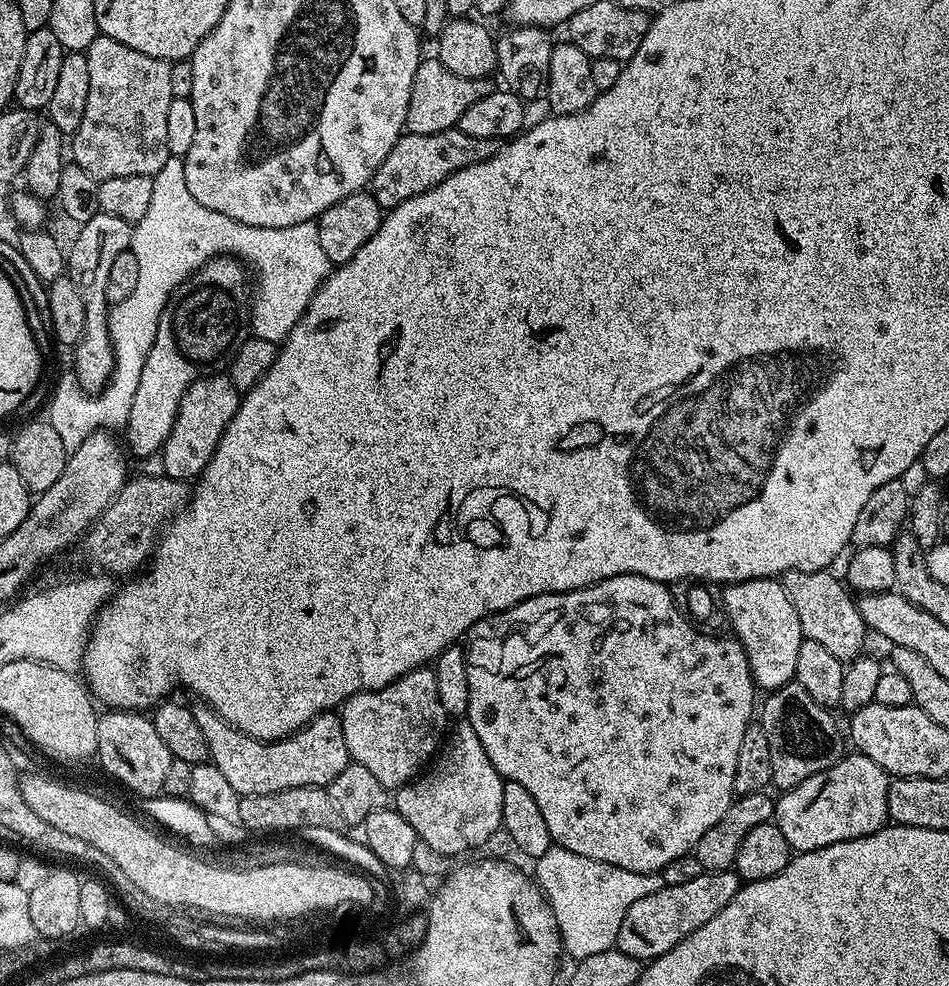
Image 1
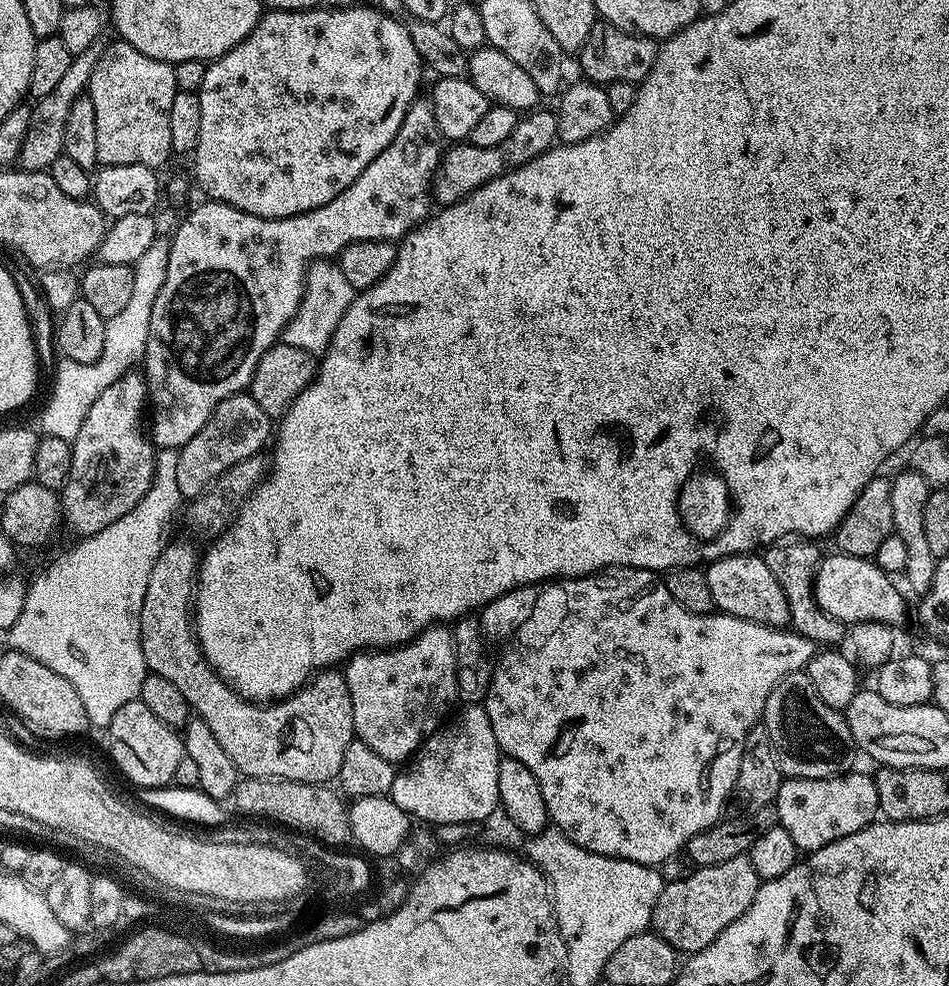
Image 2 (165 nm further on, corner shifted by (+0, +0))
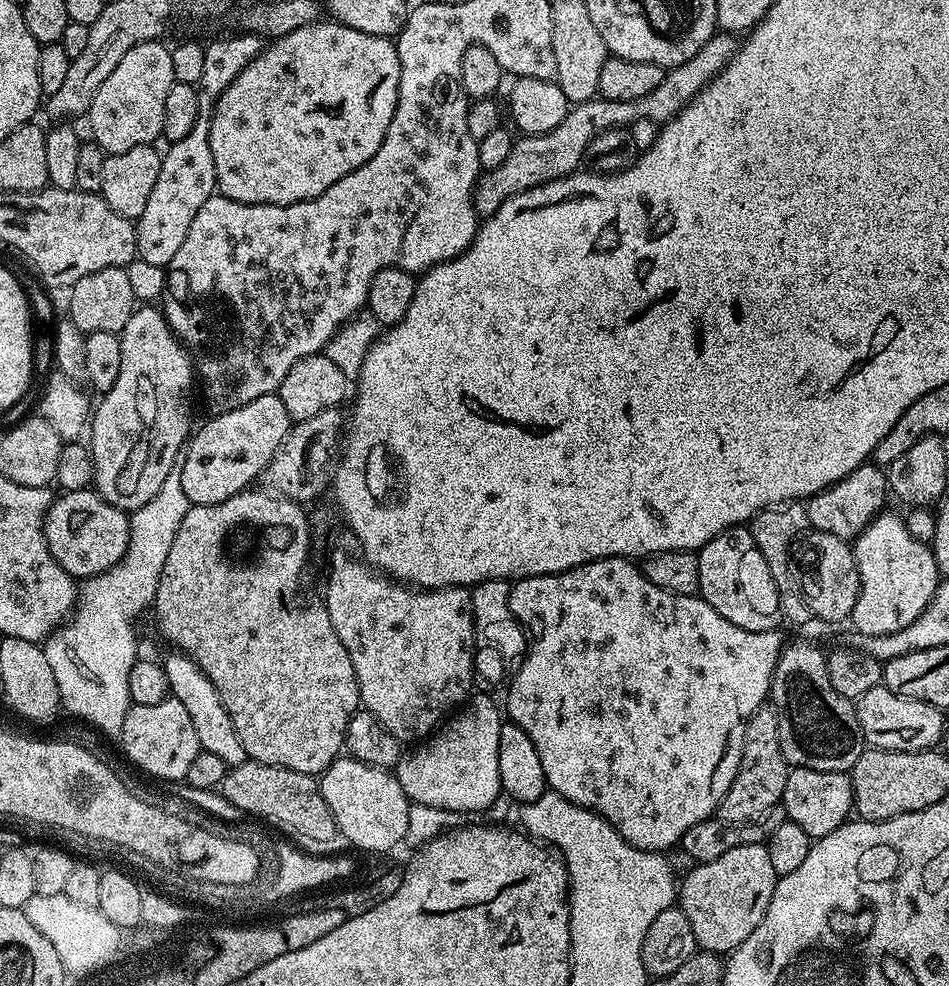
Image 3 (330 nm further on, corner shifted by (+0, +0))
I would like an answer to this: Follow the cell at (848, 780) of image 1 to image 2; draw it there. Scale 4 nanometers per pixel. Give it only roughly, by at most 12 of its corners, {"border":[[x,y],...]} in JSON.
{"border":[[788,778],[774,801],[801,853],[877,819],[875,779]]}

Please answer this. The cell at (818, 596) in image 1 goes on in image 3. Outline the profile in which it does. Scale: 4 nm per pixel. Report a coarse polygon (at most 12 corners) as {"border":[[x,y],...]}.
{"border":[[763,508],[752,537],[780,591],[785,621],[813,615],[794,575],[794,545],[809,531],[808,509]]}

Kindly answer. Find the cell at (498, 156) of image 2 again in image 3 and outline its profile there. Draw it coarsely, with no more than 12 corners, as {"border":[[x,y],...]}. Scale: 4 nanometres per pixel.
{"border":[[716,35],[630,102],[573,104],[554,130],[513,139],[484,172],[477,217],[534,186],[572,175],[599,132],[671,120],[731,62]]}

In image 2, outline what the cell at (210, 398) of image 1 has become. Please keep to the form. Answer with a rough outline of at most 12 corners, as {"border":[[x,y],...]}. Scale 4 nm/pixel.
{"border":[[247,391],[223,400],[180,449],[181,497],[209,491],[273,432]]}

